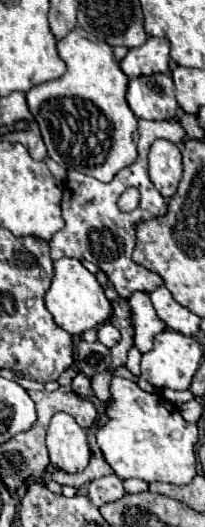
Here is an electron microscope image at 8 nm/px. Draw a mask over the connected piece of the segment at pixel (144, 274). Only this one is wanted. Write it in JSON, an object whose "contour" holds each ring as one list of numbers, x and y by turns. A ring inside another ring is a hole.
{"contour":[[139,120,139,144,137,144,139,156,131,166,119,170,111,182,105,184,91,176,85,176,81,172,69,170,67,184,63,190,63,206,61,206,63,208,61,216,65,220,65,228,59,230,53,236,53,240,49,242,53,260,69,256,69,258,81,258,81,260,97,264,107,274,107,278,115,286,117,294,125,300,129,300,129,296,133,292,153,292,163,286,161,276,141,268,139,264,135,264,131,260,131,252,135,248,135,228,133,226,139,220,157,218,167,212,165,198,155,190,155,186,147,174,147,152,155,138,165,138,173,144,179,144,187,138,187,134,177,120,161,120,161,122],[129,186,135,186,141,192,141,202,133,212,125,214,117,208,117,198]]}

